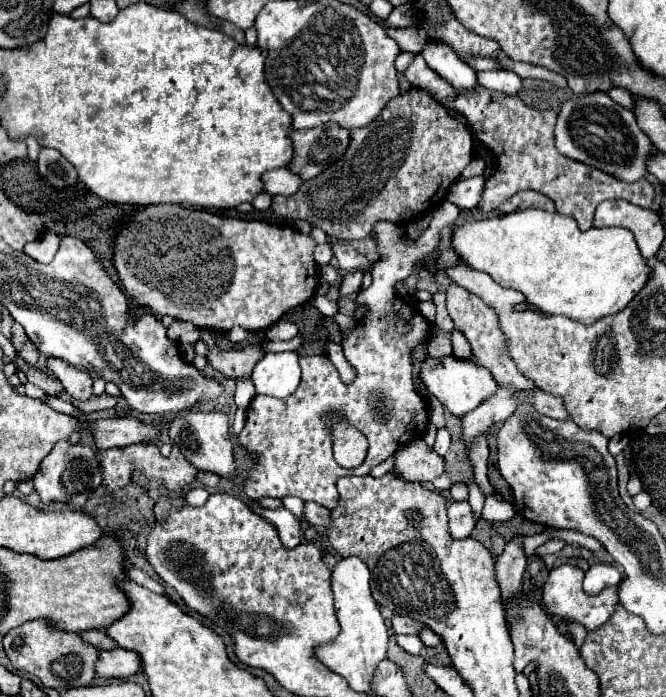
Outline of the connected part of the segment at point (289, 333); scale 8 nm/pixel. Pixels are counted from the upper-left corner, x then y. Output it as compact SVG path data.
M280 319L274 327L266 329L266 337L270 341L288 341L288 339L292 339L296 335L298 335L298 327L294 323L290 323L290 321L284 321L284 319Z

